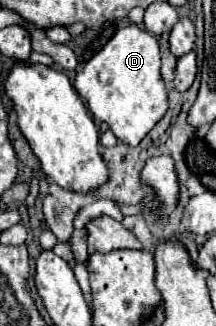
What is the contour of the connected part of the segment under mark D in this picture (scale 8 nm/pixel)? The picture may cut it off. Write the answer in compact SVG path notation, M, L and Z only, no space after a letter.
M131 23L121 27L109 43L87 61L83 71L77 73L73 87L97 121L105 121L119 141L135 147L167 111L167 91L159 69L161 55L157 39Z

